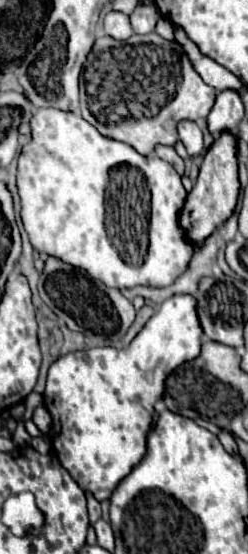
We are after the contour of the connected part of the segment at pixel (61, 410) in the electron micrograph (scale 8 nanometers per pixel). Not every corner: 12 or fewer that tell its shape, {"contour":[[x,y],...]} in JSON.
{"contour":[[175,295],[125,349],[49,367],[53,453],[109,499],[147,453],[173,369],[199,355]]}

